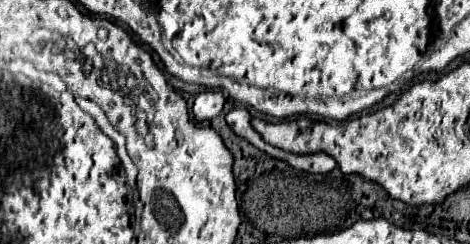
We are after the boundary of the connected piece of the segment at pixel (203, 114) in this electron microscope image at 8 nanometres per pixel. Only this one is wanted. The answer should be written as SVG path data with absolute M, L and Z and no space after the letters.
M204 91L196 97L192 113L196 121L208 121L214 119L224 107L224 95L218 91Z

